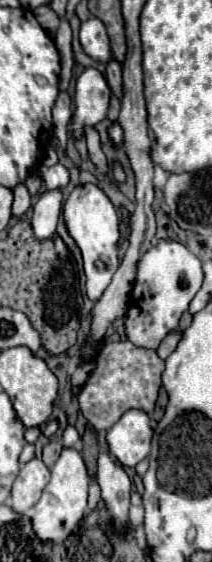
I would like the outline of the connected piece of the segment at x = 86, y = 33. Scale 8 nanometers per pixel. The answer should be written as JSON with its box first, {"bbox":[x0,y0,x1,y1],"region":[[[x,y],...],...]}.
{"bbox":[79,17,113,63],"region":[[[97,17],[87,19],[85,23],[81,23],[81,33],[79,33],[83,51],[99,61],[99,63],[109,63],[113,59],[111,55],[111,47],[109,47],[109,37],[107,37],[107,29],[103,25],[103,21],[99,21]]]}

